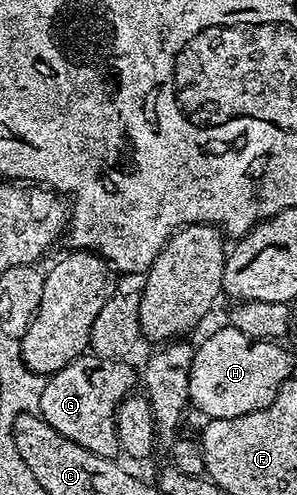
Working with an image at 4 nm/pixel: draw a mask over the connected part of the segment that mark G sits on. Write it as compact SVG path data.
M92 354L78 356L76 360L72 360L67 366L63 366L46 379L39 415L55 430L59 430L63 438L71 438L71 442L100 456L116 457L122 451L117 437L117 407L134 391L133 383L136 380L138 383L138 373L136 376L132 366L125 360L112 360Z

